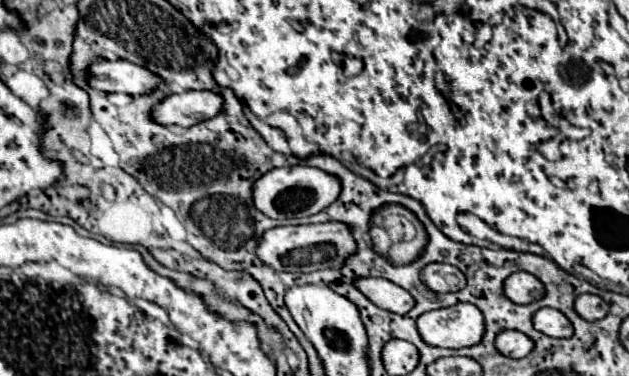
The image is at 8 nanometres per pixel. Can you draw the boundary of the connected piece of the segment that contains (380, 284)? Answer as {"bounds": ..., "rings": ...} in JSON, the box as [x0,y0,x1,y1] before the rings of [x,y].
{"bounds":[353,277,415,313],"rings":[[[357,277],[353,281],[353,285],[377,307],[387,309],[391,313],[407,313],[415,301],[413,297],[401,289],[399,285],[387,281],[387,279],[379,279],[379,277]]]}

